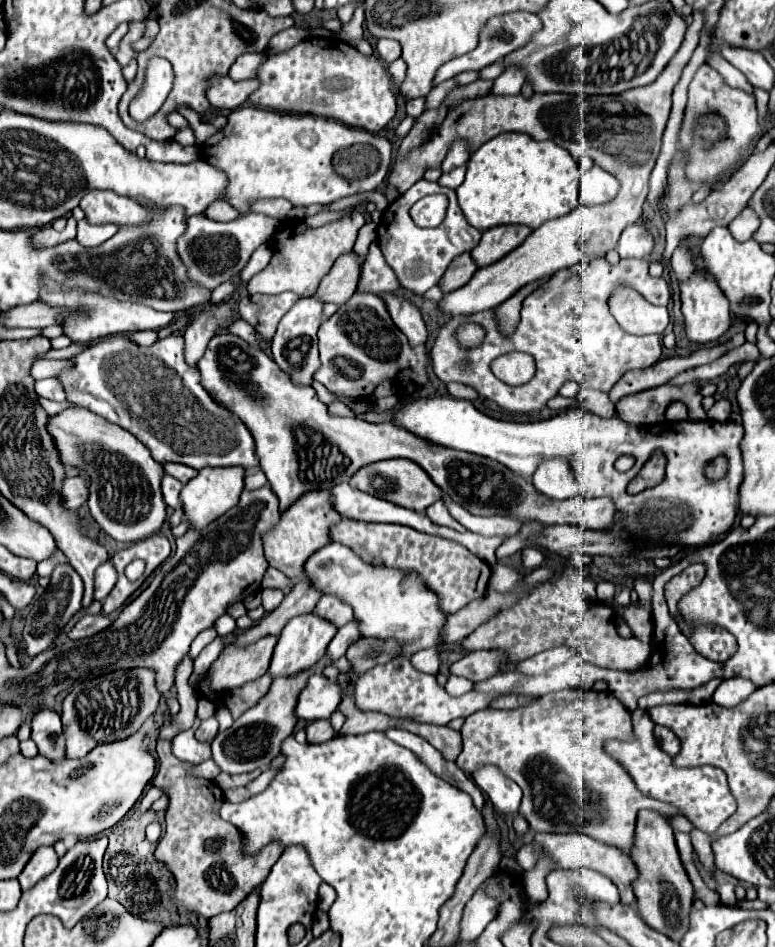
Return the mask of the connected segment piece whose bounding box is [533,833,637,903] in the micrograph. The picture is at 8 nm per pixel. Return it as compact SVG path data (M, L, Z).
M535 833L533 839L537 845L543 847L543 851L547 855L551 855L553 859L565 859L565 869L581 869L581 867L589 867L595 871L601 871L605 877L609 877L621 895L623 903L631 903L635 899L633 895L633 879L637 879L637 867L633 867L633 861L629 859L629 855L625 855L623 851L609 847L605 843L599 843L595 839L591 839L589 835L583 833L565 833L565 835L557 835L557 833Z

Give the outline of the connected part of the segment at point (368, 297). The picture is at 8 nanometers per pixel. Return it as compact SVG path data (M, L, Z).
M355 291L353 297L341 305L331 319L321 323L319 355L321 367L315 373L315 381L323 383L339 397L367 399L383 379L393 383L403 379L411 379L417 385L427 383L425 347L409 345L407 337L391 321L385 301L375 293Z

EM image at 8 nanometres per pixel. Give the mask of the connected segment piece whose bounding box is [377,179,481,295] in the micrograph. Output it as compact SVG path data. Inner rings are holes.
M417 181L409 191L405 191L403 195L399 195L393 203L389 203L389 207L385 209L381 223L377 227L377 243L383 251L385 261L391 265L391 269L397 275L397 281L403 289L415 293L415 295L423 295L425 291L429 291L431 287L435 287L441 279L441 275L445 273L445 269L449 267L449 263L461 255L471 251L473 247L477 247L481 239L481 231L469 227L465 215L461 215L461 207L457 203L457 195L453 189L441 187L439 183L431 183L431 181ZM433 193L443 193L449 197L449 207L447 207L447 217L439 227L433 229L421 229L417 227L411 217L409 217L409 209L413 203L417 203L421 197L425 195L433 195Z

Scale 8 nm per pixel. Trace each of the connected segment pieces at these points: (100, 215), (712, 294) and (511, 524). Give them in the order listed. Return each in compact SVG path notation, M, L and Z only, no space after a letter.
M89 191L79 207L89 223L113 223L117 227L149 223L149 215L139 203L119 197L113 191Z
M693 273L689 277L689 281L681 285L681 303L683 303L681 311L683 311L683 317L685 317L685 333L687 333L687 339L691 343L705 345L705 343L719 339L721 335L725 335L729 331L729 327L731 327L729 301L725 299L725 295L719 289L715 279L707 281L703 275Z
M445 497L445 503L451 511L451 515L469 531L473 533L479 533L479 535L487 535L487 537L493 537L493 535L501 535L501 537L511 537L515 533L519 533L521 529L521 521L513 519L513 517L475 517L471 515L467 509L463 509L461 505L453 503L451 497Z

